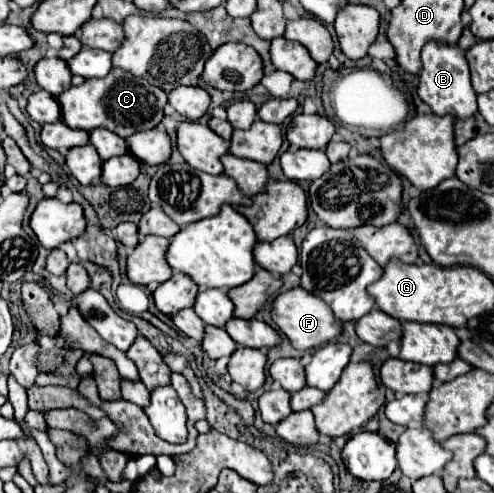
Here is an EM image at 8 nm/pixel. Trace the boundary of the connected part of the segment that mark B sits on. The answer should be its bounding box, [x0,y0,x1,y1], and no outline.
[418,42,478,120]

